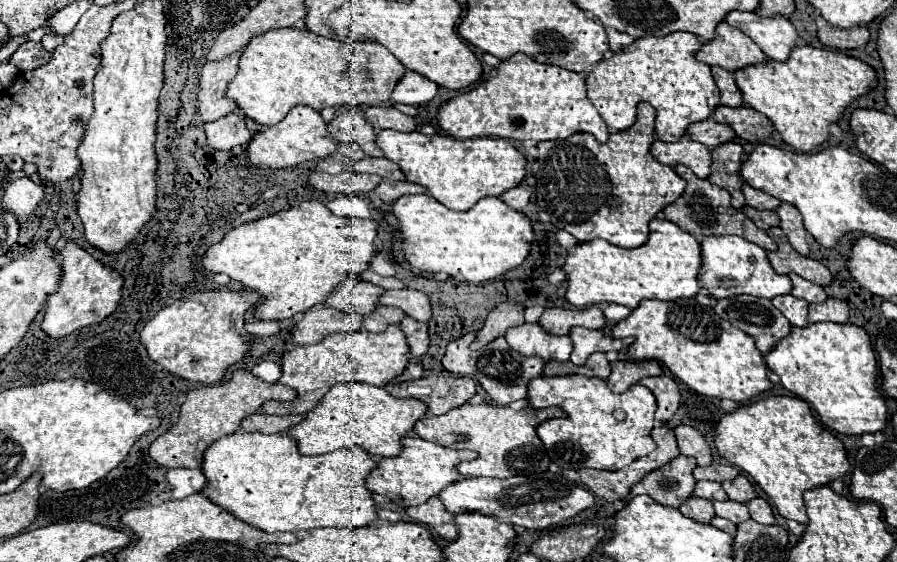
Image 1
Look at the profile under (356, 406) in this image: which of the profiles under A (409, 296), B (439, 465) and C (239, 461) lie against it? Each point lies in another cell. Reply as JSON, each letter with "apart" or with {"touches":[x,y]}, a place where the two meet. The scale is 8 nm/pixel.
{"A":"apart","B":{"touches":[397,453]},"C":{"touches":[328,452]}}

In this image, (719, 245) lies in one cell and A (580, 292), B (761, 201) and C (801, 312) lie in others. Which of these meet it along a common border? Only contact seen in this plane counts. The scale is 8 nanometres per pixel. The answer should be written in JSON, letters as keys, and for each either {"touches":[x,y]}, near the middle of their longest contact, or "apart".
{"A":{"touches":[700,265]},"B":"apart","C":{"touches":[780,294]}}

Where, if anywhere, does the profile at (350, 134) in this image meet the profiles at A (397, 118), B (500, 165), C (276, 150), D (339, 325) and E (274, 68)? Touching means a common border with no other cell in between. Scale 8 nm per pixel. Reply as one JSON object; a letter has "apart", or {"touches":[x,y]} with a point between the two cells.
{"A":{"touches":[367,121]},"B":{"touches":[377,145]},"C":{"touches":[331,136]},"D":"apart","E":{"touches":[354,105]}}

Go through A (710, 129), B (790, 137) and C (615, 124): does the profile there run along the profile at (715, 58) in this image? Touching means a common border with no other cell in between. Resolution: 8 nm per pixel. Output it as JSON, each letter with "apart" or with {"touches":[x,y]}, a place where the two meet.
{"A":"apart","B":{"touches":[749,64]},"C":{"touches":[700,60]}}

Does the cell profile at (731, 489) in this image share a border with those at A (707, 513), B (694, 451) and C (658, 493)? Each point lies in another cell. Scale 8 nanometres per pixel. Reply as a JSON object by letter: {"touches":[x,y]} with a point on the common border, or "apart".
{"A":"apart","B":"apart","C":"apart"}

